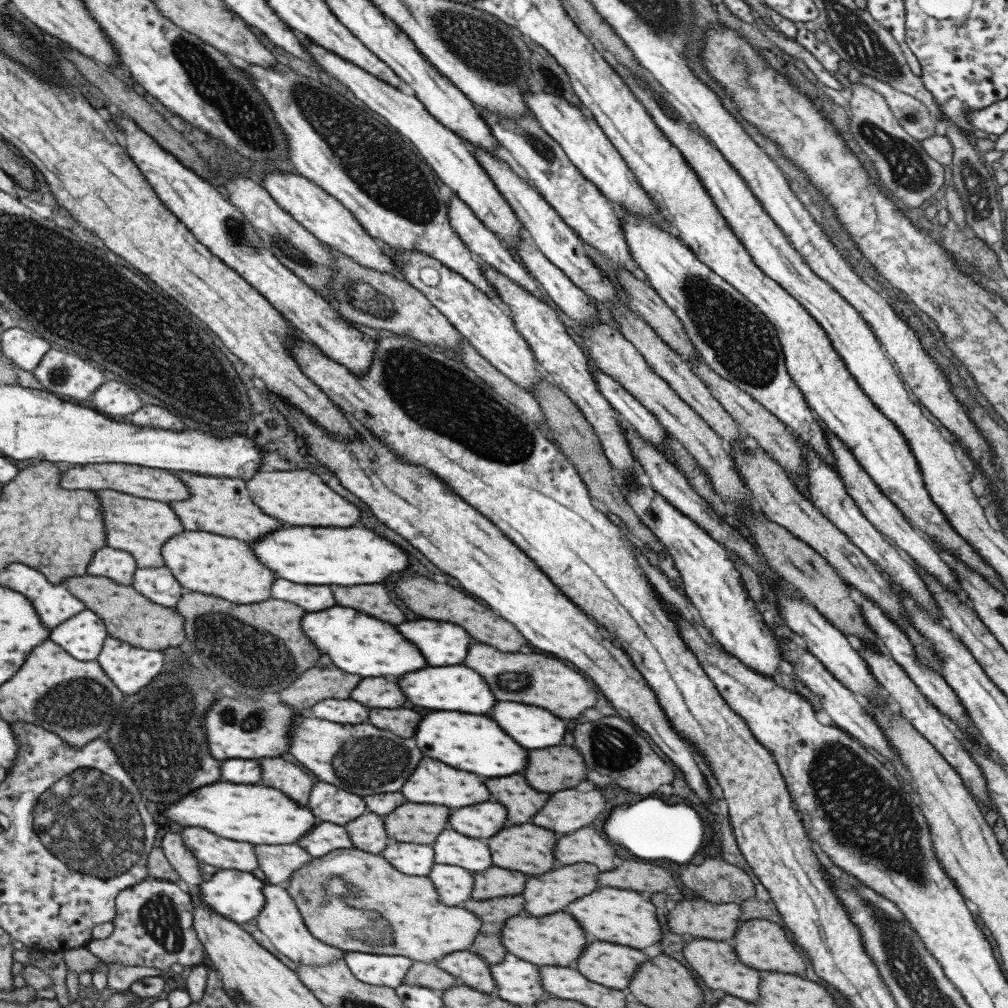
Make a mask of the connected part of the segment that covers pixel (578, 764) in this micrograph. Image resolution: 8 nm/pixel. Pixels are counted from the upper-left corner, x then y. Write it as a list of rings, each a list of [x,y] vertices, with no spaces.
[[[555,746],[531,750],[527,754],[527,768],[523,776],[537,792],[555,792],[577,786],[585,780],[585,764],[577,750],[569,746]]]

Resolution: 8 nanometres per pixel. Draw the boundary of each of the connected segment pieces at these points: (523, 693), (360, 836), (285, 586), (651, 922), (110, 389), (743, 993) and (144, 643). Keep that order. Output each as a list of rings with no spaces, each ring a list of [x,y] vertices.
[[[473,644],[467,650],[465,662],[467,668],[479,672],[487,680],[491,692],[501,702],[521,702],[537,708],[547,708],[559,718],[577,718],[585,708],[591,708],[597,702],[596,686],[589,679],[571,668],[567,668],[560,659],[541,652],[519,654],[497,652],[487,644]]]
[[[375,813],[363,814],[347,824],[343,824],[350,836],[352,846],[357,850],[379,855],[389,838],[383,828],[383,820]]]
[[[274,578],[270,591],[271,598],[297,604],[307,612],[319,612],[335,604],[328,585],[295,584],[290,580]]]
[[[597,888],[595,892],[569,904],[567,914],[571,914],[579,922],[579,926],[585,930],[585,934],[593,940],[623,944],[629,948],[639,948],[639,950],[661,940],[661,926],[655,916],[655,906],[631,890]]]
[[[107,379],[93,392],[91,400],[101,414],[107,414],[108,417],[116,419],[137,411],[139,407],[145,404],[125,384],[121,384],[121,382],[107,382]]]
[[[691,940],[689,944],[685,944],[683,948],[683,956],[687,960],[687,964],[691,966],[691,970],[695,972],[695,976],[711,990],[723,990],[725,995],[731,994],[731,996],[737,996],[737,998],[743,998],[747,1002],[753,1002],[757,1000],[759,996],[759,972],[741,964],[735,956],[734,948],[731,948],[729,941],[715,940]]]
[[[79,575],[66,578],[63,586],[85,609],[92,610],[105,625],[107,636],[123,641],[133,648],[163,651],[170,647],[184,647],[184,618],[175,609],[151,602],[131,585],[122,585],[102,576]]]

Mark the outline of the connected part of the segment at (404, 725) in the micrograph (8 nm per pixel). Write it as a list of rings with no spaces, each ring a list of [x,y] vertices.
[[[371,708],[367,722],[375,724],[377,728],[395,732],[397,736],[409,738],[409,736],[413,736],[413,730],[419,724],[419,720],[421,720],[421,714],[417,714],[413,710],[403,710],[403,708],[397,708],[397,710]]]

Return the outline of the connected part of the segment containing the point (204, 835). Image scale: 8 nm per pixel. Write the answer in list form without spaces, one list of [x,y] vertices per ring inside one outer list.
[[[185,827],[179,834],[200,863],[241,872],[251,872],[258,867],[253,844],[220,837],[206,828]]]

